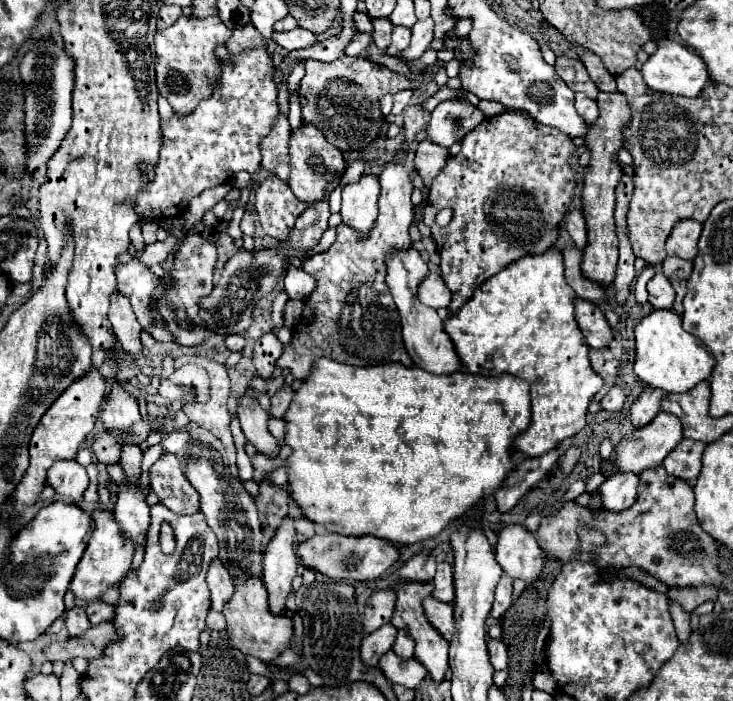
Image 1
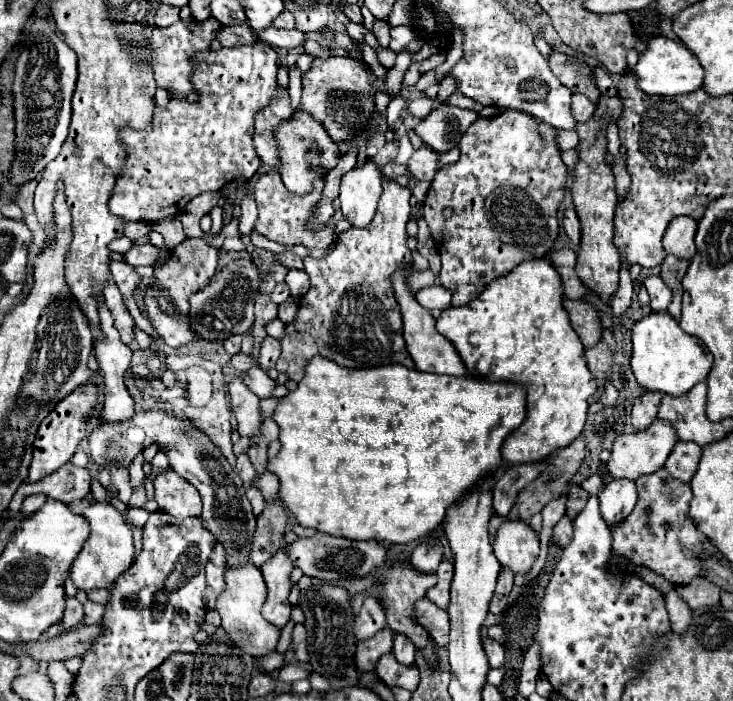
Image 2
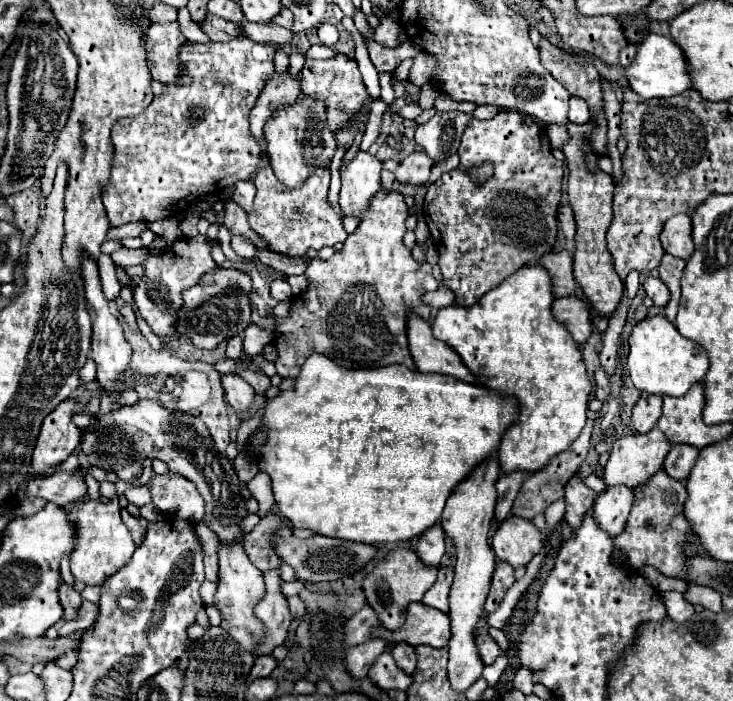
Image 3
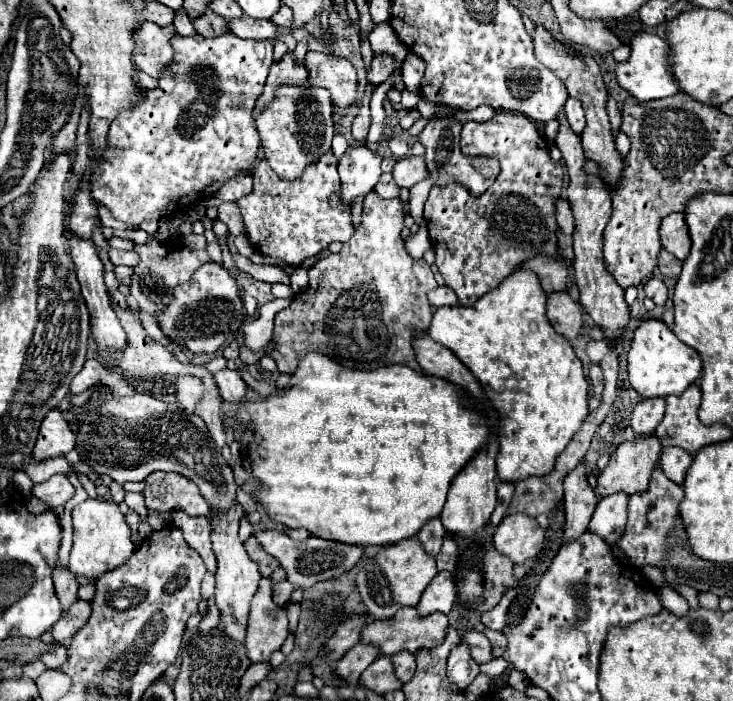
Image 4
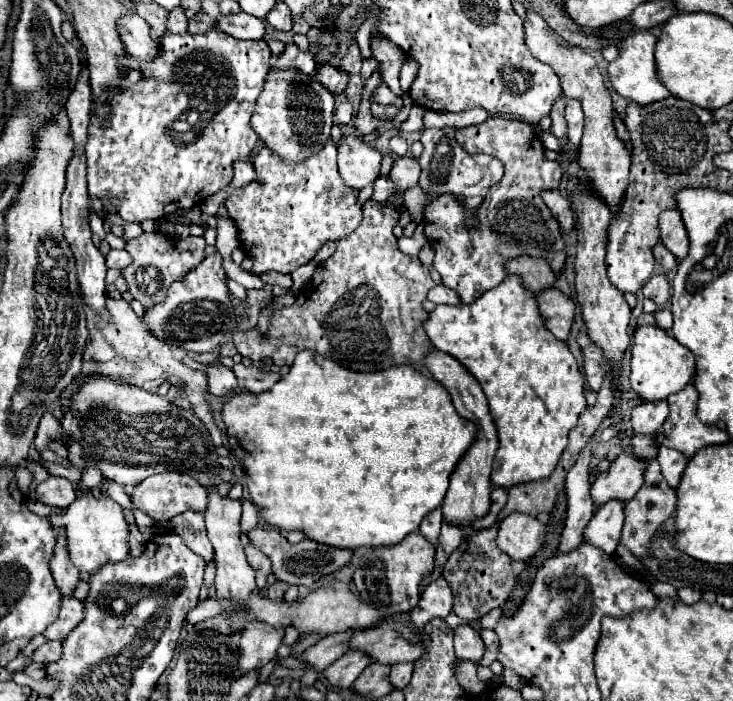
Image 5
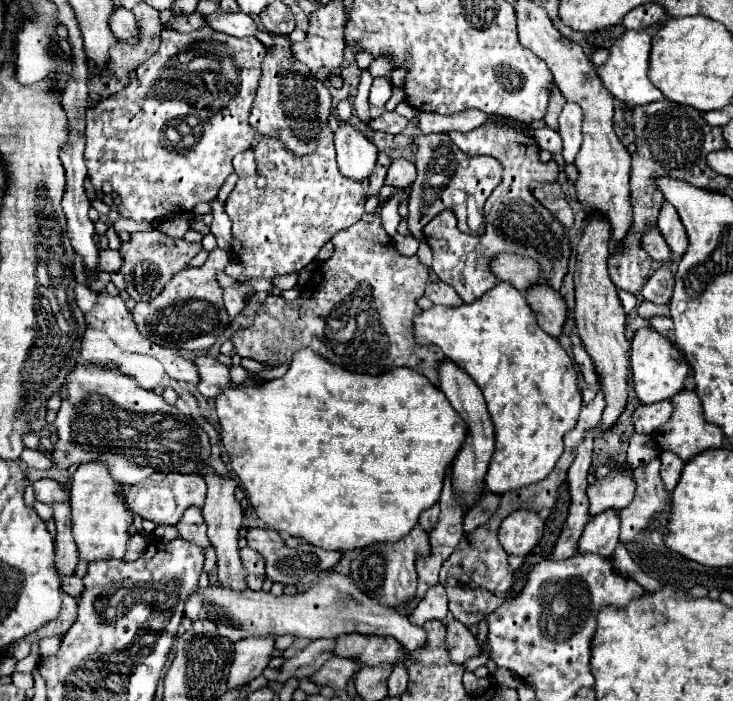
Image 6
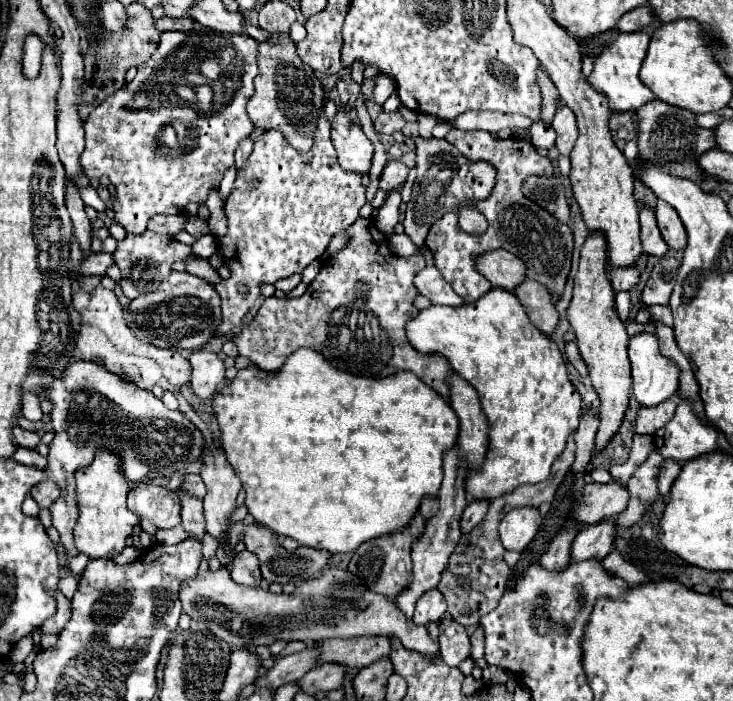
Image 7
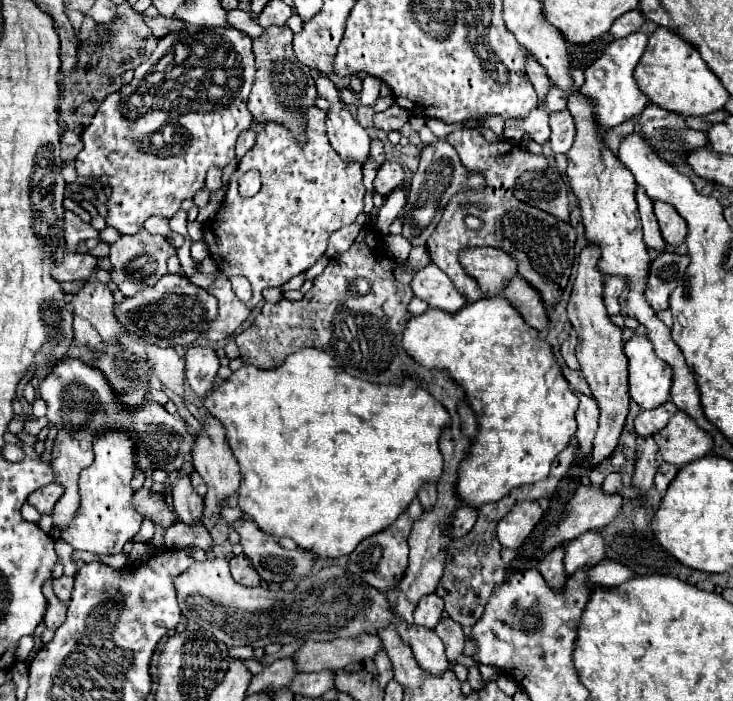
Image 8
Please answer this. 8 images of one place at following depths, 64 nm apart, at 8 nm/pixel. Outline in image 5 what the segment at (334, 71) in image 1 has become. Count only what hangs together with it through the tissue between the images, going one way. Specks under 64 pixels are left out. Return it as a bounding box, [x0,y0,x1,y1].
[316,64,348,92]

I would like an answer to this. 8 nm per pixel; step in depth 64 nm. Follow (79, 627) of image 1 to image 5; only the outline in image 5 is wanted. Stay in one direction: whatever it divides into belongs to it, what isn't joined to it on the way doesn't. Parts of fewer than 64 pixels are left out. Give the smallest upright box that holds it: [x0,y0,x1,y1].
[52,528,80,596]

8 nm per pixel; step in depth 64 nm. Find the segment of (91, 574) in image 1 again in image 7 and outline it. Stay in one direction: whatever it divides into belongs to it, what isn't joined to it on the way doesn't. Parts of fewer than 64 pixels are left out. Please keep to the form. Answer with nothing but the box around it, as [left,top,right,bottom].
[74,448,140,558]

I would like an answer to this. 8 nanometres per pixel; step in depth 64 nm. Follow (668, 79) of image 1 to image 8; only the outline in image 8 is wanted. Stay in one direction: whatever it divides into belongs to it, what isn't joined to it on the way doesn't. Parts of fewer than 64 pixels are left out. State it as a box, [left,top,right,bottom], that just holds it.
[580,32,648,134]

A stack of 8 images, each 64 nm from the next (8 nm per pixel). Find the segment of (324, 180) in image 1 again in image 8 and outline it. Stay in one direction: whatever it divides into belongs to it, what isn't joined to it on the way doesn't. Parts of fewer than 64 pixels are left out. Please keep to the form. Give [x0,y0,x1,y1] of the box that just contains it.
[248,28,316,144]

